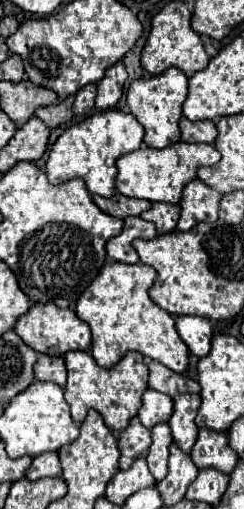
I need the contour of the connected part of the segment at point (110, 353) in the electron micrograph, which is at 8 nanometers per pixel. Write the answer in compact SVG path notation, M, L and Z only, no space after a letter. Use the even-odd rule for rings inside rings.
M110 262L102 268L100 276L80 296L76 314L92 330L92 356L102 368L112 368L128 352L140 352L146 358L162 362L176 374L188 370L188 348L176 332L174 318L156 308L148 290L156 280L156 270L146 264L122 264Z

